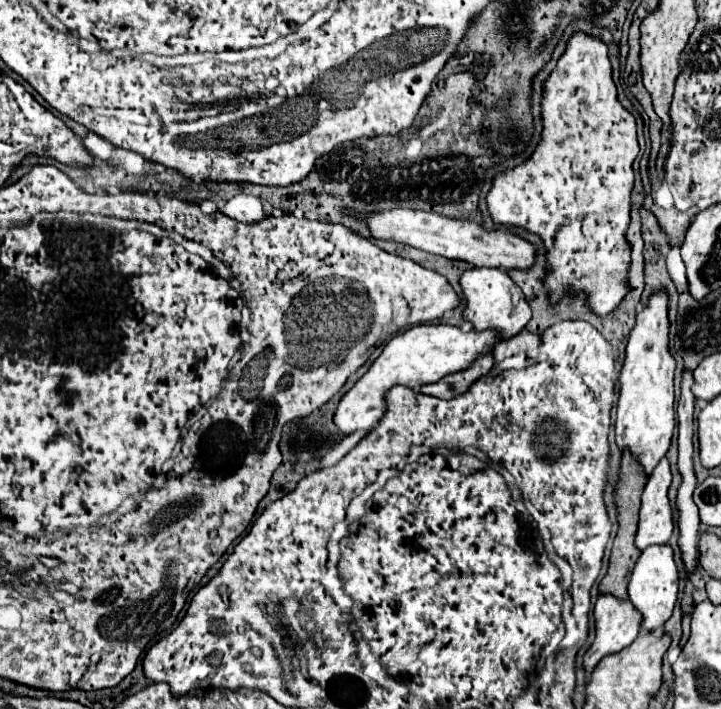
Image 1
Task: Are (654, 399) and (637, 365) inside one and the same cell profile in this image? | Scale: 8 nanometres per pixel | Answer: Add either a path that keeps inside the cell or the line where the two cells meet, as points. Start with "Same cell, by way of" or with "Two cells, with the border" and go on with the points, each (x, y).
Same cell, by way of (645, 382)

